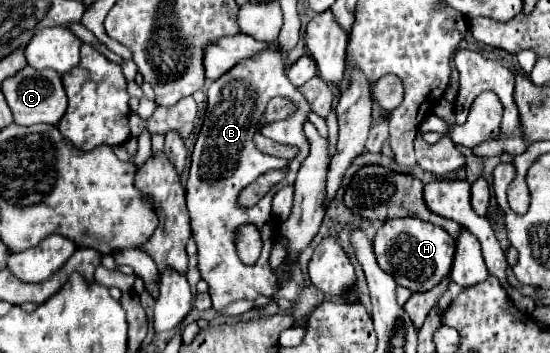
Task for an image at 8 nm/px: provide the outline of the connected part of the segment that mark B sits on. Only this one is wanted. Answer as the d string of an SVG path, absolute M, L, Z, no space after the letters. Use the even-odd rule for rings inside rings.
M276 45L264 49L252 59L246 59L238 63L234 69L230 69L220 79L212 81L208 89L208 107L202 131L196 139L194 151L192 151L192 167L188 175L186 185L186 201L188 211L192 219L192 237L198 245L198 269L202 279L208 283L208 293L212 297L214 309L224 309L228 303L238 299L254 301L258 297L272 297L278 289L278 277L268 267L268 255L272 249L272 243L276 239L276 229L280 227L280 221L272 217L270 203L274 197L274 189L270 189L254 207L240 209L236 205L236 197L240 189L256 181L262 173L270 171L272 167L288 167L288 173L284 177L284 185L292 185L296 179L296 173L302 165L302 161L308 155L308 141L302 131L302 123L306 121L310 107L306 99L298 93L298 89L286 79L286 65L280 51L276 51ZM272 97L286 97L296 105L296 111L288 115L282 121L274 121L262 127L262 135L270 137L276 143L284 143L290 147L296 147L298 153L292 159L274 157L258 151L252 143L256 123L260 115L264 113L266 103ZM242 223L252 223L260 231L262 239L262 253L254 265L244 265L234 249L234 229Z

